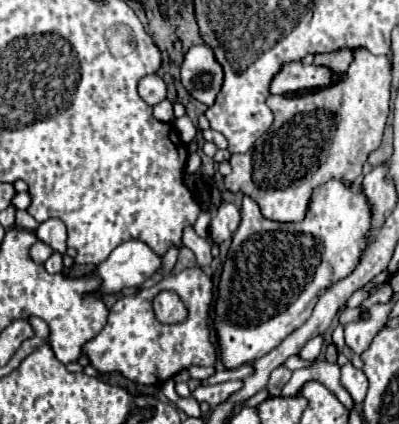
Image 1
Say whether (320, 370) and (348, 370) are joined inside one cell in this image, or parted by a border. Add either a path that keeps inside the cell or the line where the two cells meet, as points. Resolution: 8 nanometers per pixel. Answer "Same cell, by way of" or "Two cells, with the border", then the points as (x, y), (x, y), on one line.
Two cells, with the border (340, 368), (341, 385), (349, 392), (349, 395), (351, 395), (351, 397), (353, 398), (354, 403)

